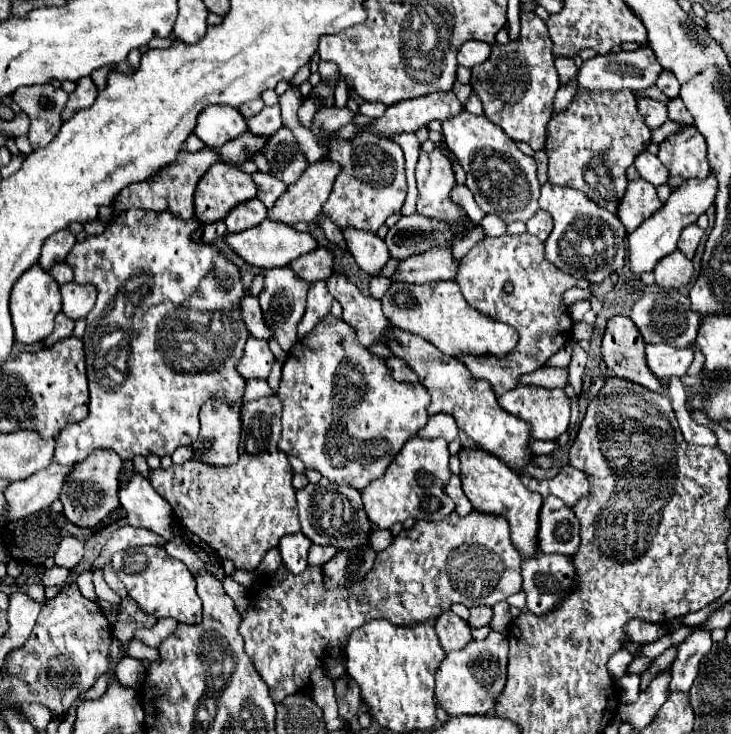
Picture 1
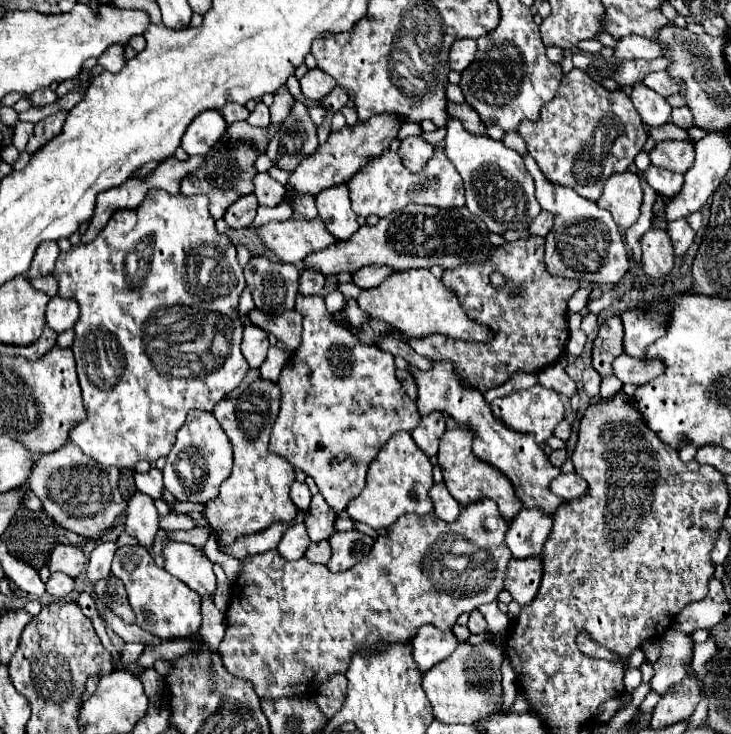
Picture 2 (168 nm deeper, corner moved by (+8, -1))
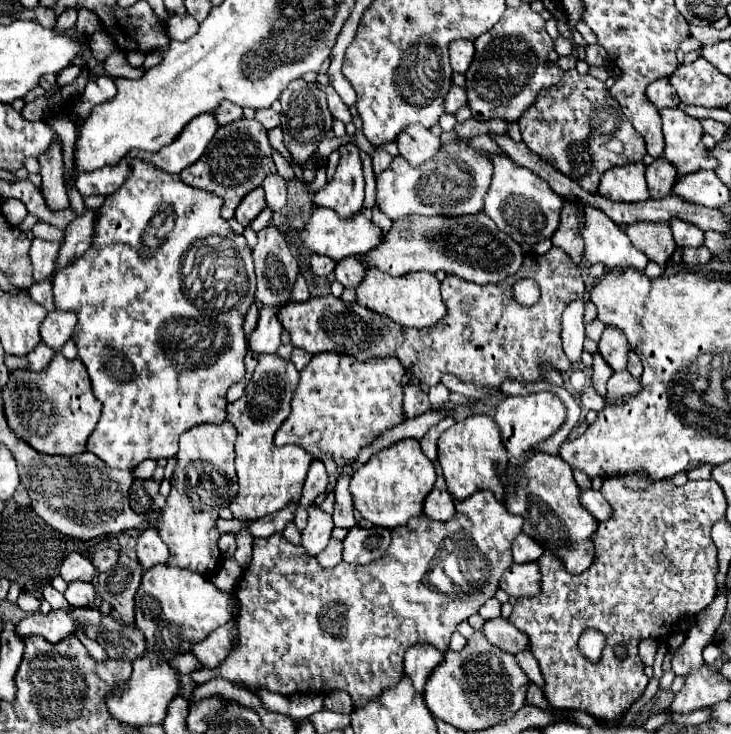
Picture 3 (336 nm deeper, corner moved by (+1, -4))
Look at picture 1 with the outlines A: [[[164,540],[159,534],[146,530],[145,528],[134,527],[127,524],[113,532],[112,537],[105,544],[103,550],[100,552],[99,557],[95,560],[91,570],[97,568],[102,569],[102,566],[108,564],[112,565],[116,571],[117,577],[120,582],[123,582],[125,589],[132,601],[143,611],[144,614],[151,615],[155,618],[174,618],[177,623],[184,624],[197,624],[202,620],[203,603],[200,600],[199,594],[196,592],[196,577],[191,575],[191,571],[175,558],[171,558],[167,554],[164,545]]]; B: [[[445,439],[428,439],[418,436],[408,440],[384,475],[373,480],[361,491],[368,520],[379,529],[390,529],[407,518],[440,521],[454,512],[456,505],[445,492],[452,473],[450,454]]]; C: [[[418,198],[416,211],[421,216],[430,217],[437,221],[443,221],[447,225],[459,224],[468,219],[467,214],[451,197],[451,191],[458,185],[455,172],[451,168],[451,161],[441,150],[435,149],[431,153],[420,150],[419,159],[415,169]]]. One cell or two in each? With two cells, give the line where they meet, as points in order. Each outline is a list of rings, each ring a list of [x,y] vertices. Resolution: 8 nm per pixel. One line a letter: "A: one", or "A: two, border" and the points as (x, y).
A: two, border (163, 545), (141, 544), (126, 547), (117, 551), (110, 561)
B: one
C: one

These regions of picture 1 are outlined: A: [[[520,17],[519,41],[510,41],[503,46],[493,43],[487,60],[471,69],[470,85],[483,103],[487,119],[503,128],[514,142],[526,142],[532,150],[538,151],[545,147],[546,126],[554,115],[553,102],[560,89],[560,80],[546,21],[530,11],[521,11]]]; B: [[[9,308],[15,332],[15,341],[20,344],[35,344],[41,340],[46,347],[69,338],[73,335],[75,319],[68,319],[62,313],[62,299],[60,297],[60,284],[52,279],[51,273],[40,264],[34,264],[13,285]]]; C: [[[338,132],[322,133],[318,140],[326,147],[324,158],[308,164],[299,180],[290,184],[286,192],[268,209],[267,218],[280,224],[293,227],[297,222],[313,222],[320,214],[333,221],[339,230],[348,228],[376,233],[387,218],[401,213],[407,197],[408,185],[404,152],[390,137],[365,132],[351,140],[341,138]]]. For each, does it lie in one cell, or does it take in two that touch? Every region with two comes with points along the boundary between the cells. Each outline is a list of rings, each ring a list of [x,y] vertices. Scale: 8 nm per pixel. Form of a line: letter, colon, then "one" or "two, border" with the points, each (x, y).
A: one
B: two, border (61, 312), (54, 318), (52, 331), (43, 340)
C: two, border (324, 158), (333, 161), (340, 169), (320, 209), (322, 212)

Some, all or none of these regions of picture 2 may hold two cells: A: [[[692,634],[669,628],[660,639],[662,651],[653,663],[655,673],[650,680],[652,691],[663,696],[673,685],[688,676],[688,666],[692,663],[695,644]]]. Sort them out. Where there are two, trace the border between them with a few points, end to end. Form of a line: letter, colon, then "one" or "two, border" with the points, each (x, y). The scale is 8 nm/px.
A: one

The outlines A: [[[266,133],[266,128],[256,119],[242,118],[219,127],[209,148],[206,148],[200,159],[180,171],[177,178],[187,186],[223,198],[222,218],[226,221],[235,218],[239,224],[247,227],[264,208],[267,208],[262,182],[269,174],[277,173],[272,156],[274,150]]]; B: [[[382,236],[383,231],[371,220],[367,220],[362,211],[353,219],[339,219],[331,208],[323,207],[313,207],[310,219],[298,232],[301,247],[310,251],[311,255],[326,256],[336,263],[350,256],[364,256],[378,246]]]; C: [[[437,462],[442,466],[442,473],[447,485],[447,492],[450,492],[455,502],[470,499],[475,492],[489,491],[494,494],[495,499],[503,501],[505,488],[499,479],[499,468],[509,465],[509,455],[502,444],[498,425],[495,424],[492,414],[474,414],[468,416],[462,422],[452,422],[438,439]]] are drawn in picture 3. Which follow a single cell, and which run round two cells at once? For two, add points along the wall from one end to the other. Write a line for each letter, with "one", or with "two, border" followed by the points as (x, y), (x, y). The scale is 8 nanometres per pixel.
A: two, border (260, 187), (250, 191), (239, 202), (235, 208), (234, 217)
B: one
C: one

